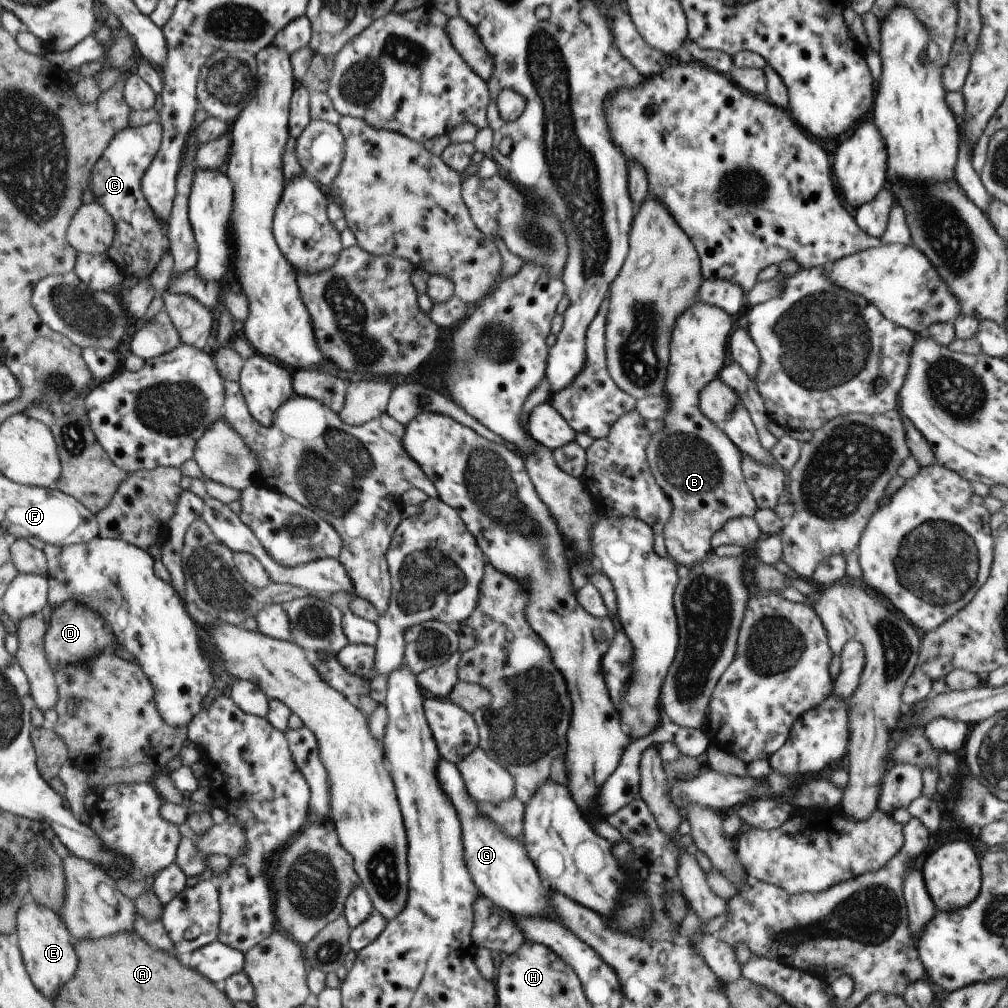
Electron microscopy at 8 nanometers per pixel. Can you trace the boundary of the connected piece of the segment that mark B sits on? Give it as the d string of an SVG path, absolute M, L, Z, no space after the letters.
M698 298L697 301L694 301L684 314L680 314L680 316L676 318L669 345L669 366L664 392L669 397L670 402L669 412L663 419L666 423L666 428L651 436L651 442L647 447L647 460L649 468L651 469L651 474L654 476L654 479L656 480L658 486L660 486L660 489L672 500L673 503L673 514L671 520L666 524L663 531L666 554L668 554L669 558L676 565L683 565L688 568L707 559L707 555L712 551L712 549L710 549L710 544L708 544L708 540L713 538L712 534L720 530L720 528L728 522L728 520L737 517L753 517L758 509L749 487L745 484L743 473L741 472L741 450L730 441L730 438L728 438L728 436L721 430L720 426L716 426L716 424L712 423L708 418L705 418L704 414L701 414L698 403L698 394L700 393L700 390L702 390L706 384L709 384L717 379L721 369L724 367L726 350L729 345L731 334L734 332L734 323L735 319L730 314L727 314L724 310L721 310L715 305L711 305L710 303L700 300L700 298Z

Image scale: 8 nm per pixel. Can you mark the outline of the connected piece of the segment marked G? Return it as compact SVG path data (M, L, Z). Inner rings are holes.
M440 758L436 763L436 778L442 784L446 796L450 798L458 820L462 828L462 846L464 846L464 862L466 868L476 882L478 890L488 896L499 908L506 908L510 912L522 914L522 916L548 916L556 918L554 914L546 912L548 910L548 890L546 884L538 878L536 866L526 854L525 844L522 837L511 837L500 826L480 814L479 807L474 804L471 795L467 792L466 784L462 779L461 773L452 762Z

